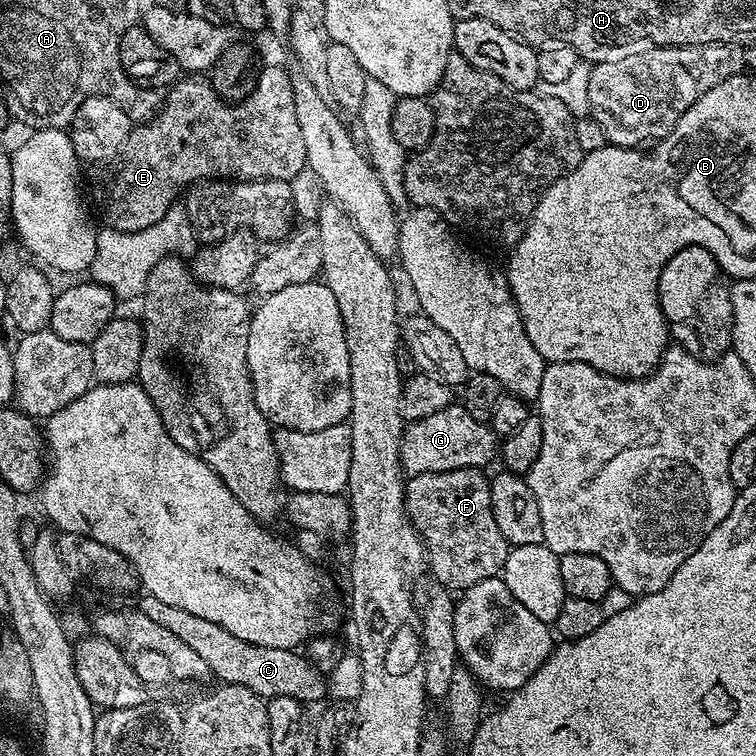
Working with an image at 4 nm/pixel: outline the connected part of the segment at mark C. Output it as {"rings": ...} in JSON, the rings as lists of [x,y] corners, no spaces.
{"rings":[[[147,594],[141,596],[139,612],[146,614],[146,618],[153,622],[158,622],[158,626],[166,626],[170,634],[186,642],[186,646],[190,646],[190,650],[197,652],[202,662],[206,662],[209,673],[213,677],[216,675],[220,684],[246,686],[265,700],[292,697],[301,704],[307,704],[327,697],[327,681],[307,655],[291,648],[255,646],[242,638],[234,638],[230,630],[214,622],[206,622],[206,618],[198,618],[198,614],[190,614],[190,610],[182,610],[170,602],[161,602]]]}

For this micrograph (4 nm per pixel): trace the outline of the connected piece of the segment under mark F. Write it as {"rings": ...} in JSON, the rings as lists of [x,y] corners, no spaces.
{"rings":[[[479,468],[442,470],[411,477],[404,485],[408,520],[424,543],[426,568],[443,589],[467,590],[478,582],[500,576],[510,551],[494,522],[490,506],[490,480]]]}

